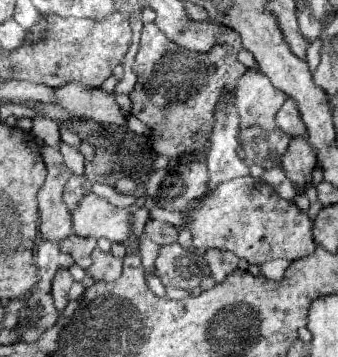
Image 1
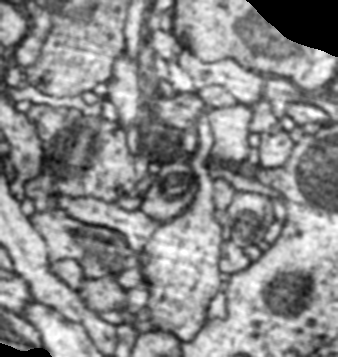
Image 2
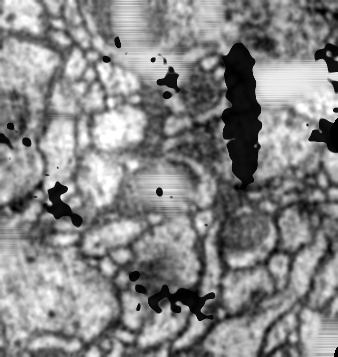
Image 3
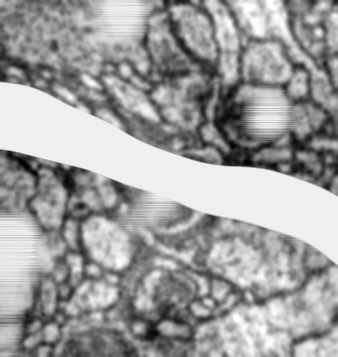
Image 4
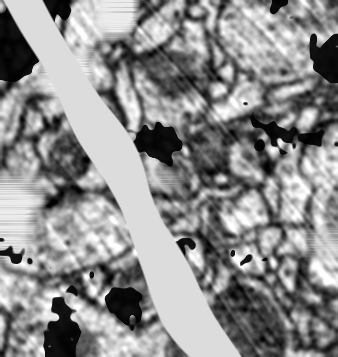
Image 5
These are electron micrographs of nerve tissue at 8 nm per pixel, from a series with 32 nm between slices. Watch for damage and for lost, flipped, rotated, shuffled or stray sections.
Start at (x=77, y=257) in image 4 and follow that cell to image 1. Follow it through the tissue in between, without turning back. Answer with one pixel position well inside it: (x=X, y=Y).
(x=80, y=250)

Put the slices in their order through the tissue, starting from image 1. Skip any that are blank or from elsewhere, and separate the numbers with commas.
1, 2, 5, 3, 4

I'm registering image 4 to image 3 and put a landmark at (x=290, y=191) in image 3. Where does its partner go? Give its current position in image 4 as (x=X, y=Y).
(x=299, y=158)

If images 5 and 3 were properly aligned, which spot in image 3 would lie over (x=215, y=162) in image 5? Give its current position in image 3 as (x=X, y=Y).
(x=133, y=182)

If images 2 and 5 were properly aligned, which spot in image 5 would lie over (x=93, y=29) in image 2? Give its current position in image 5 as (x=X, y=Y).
(x=303, y=42)

